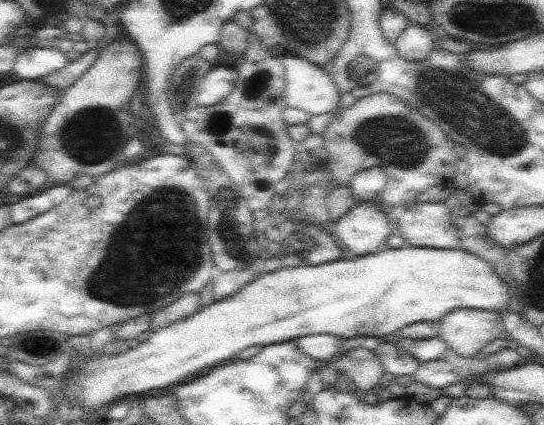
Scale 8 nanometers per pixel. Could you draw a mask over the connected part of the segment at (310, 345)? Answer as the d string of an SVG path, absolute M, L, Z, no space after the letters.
M335 334L305 335L297 339L304 354L310 355L321 365L331 363L342 352L342 337Z

